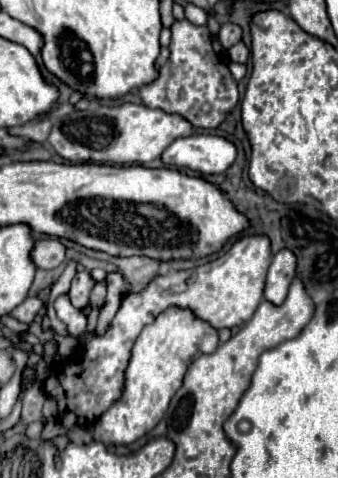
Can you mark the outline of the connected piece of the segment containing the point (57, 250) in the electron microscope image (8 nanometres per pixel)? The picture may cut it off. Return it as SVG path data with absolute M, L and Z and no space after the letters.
M42 238L36 242L36 248L32 250L32 260L38 268L50 270L64 262L66 248L58 238Z

